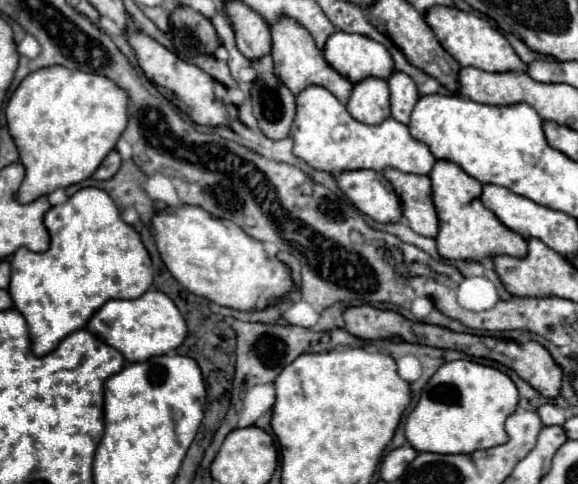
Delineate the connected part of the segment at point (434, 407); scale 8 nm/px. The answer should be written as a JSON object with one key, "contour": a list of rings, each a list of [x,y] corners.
{"contour":[[[472,360],[442,364],[428,380],[416,408],[406,418],[406,440],[416,452],[434,454],[470,454],[480,448],[504,444],[506,418],[518,406],[514,382],[498,368]]]}

